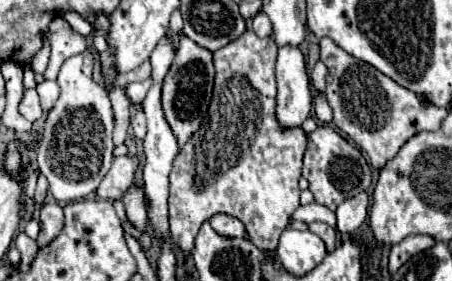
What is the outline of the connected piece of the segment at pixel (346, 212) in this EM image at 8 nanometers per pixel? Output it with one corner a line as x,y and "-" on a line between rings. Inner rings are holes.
363,191
351,199
345,199
335,215
337,215
337,231
345,237
353,235
361,223
367,219
367,213
369,213
369,195

